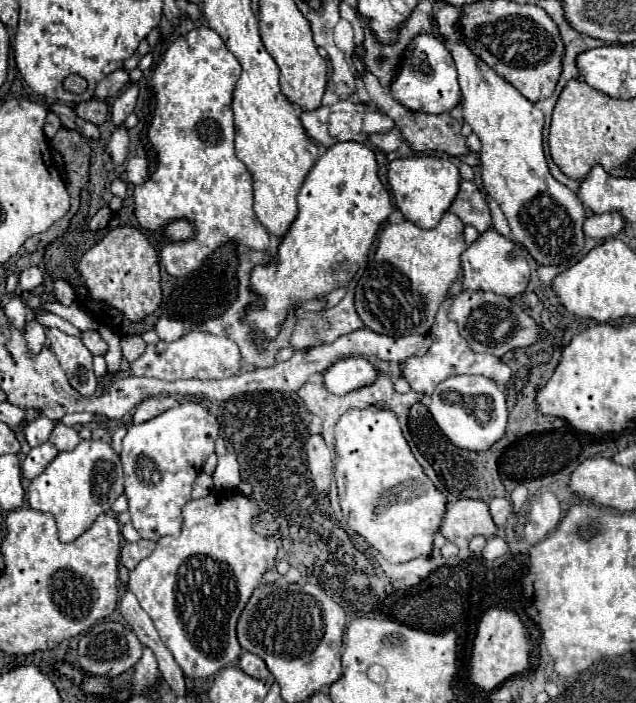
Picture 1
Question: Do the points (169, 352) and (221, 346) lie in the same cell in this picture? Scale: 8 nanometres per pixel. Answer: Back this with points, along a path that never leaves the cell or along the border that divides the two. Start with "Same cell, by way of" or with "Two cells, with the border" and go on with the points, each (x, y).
Same cell, by way of (198, 349)

